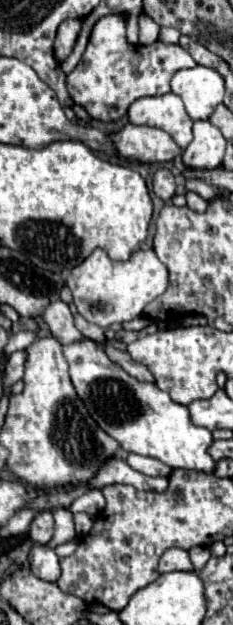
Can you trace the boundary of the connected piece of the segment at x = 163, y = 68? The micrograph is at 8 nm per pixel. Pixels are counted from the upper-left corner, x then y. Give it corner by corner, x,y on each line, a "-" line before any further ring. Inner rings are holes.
104,16
96,22
80,64
66,76
66,86
74,104
82,106
92,118
110,122
122,118
138,98
168,94
174,72
194,66
194,58
178,44
164,44
160,40
150,46
128,44
122,16

